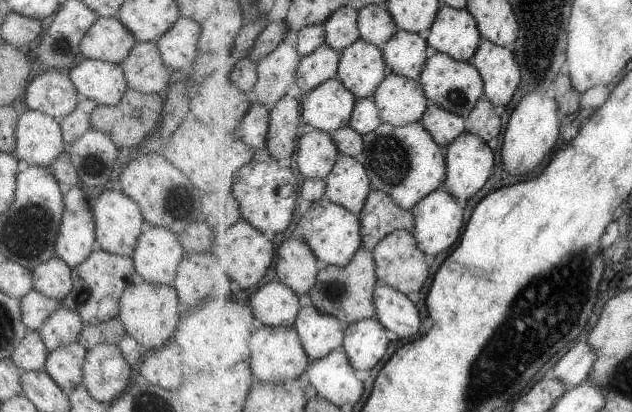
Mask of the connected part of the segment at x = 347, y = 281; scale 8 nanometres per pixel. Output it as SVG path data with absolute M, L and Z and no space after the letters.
M363 246L346 266L327 265L318 273L317 285L309 292L307 303L336 315L344 326L354 324L362 319L374 319L378 314L374 293L380 283L377 264L372 251Z

